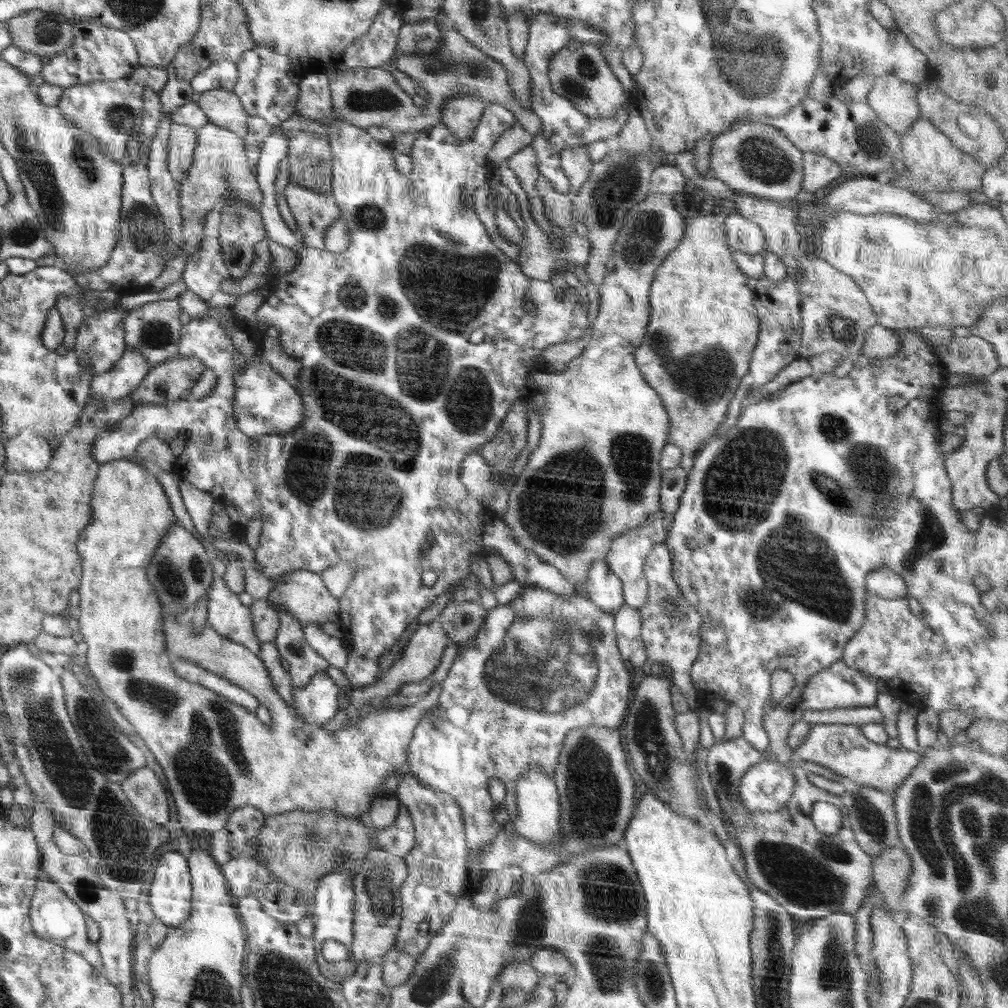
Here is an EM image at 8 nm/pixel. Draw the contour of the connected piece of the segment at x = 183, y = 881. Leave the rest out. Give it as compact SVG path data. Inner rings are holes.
M168 852L158 860L148 893L150 907L163 924L178 927L190 917L192 908L188 861L180 852Z

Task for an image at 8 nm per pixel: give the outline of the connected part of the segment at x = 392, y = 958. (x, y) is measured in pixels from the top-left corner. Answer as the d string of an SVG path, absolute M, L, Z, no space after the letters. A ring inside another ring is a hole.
M396 947L390 948L383 958L382 981L390 989L404 984L410 979L410 975L415 973L417 961L412 960L408 953L403 953Z

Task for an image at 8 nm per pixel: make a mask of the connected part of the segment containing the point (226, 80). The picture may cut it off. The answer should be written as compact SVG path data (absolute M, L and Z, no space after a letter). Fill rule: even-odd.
M224 59L211 64L201 74L198 74L192 82L191 89L197 95L210 90L223 89L234 91L234 85L238 81L238 67L232 60Z

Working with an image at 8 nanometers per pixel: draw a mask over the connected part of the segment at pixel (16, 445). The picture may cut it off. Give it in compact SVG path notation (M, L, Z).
M28 429L22 430L10 442L6 442L4 449L3 468L8 473L47 472L54 459L47 440Z

